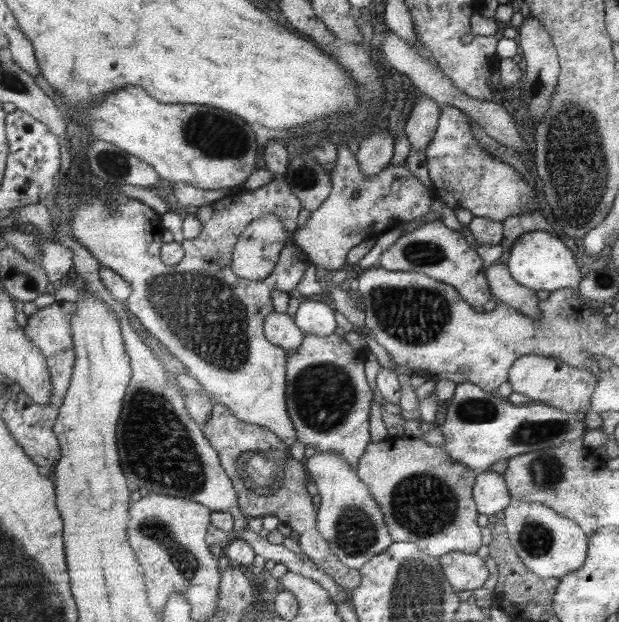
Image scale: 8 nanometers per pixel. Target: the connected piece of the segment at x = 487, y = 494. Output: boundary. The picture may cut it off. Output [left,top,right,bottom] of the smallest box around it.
[473,471,510,519]

